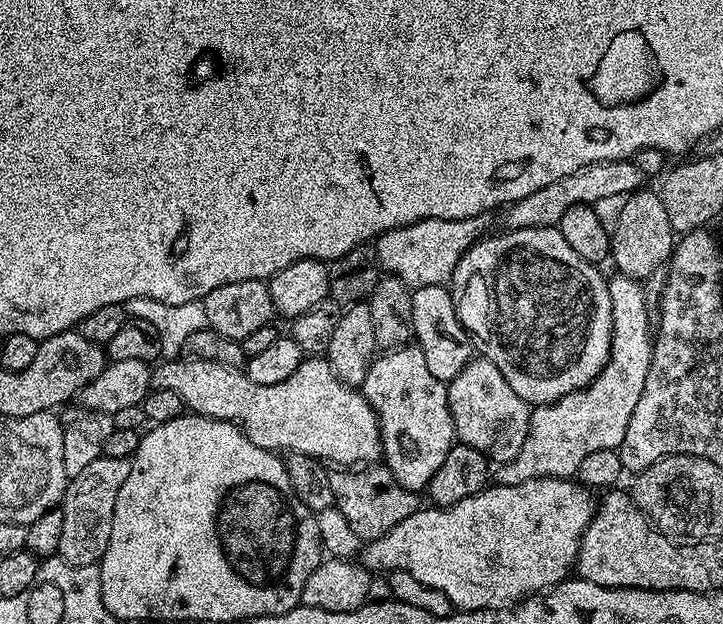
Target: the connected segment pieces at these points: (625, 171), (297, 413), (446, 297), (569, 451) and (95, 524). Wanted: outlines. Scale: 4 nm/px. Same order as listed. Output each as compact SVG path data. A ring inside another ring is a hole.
M635 159L590 162L590 166L574 170L574 174L566 174L566 178L558 178L558 182L550 182L550 186L542 186L542 190L534 190L534 194L526 194L526 198L507 205L502 212L503 227L509 232L531 228L555 228L559 225L562 214L570 210L570 206L600 206L603 200L612 200L615 196L627 198L632 193L641 191L645 184L646 178L642 170L638 170Z
M168 358L152 368L152 387L174 390L174 394L182 398L189 413L237 424L246 438L254 442L254 446L273 450L284 448L285 453L306 454L328 466L364 466L369 462L379 461L382 456L380 423L376 420L374 410L366 402L363 391L342 383L324 358L306 358L298 366L298 370L294 370L294 374L286 378L286 382L274 382L274 386L258 386L258 382L250 382L247 371L227 368L218 362Z
M443 284L422 286L412 292L414 310L414 340L426 358L426 367L434 378L450 381L467 366L474 356L474 344L456 313L452 293Z
M619 274L613 277L608 280L612 303L612 345L608 365L584 388L558 398L553 404L542 404L531 409L532 420L528 423L526 442L522 442L522 450L518 450L513 460L495 469L496 484L521 484L547 476L575 477L578 466L582 466L582 461L594 454L594 450L619 449L622 438L626 438L626 426L630 426L630 416L634 414L634 406L638 406L638 398L642 398L642 388L646 386L646 374L650 374L654 320L648 317L648 300L640 289L643 288L641 281Z
M98 457L82 474L71 477L60 513L62 514L62 542L59 559L74 566L99 565L104 557L106 546L110 542L110 526L114 518L114 502L122 482L126 482L126 474L130 474L132 465L129 458Z

